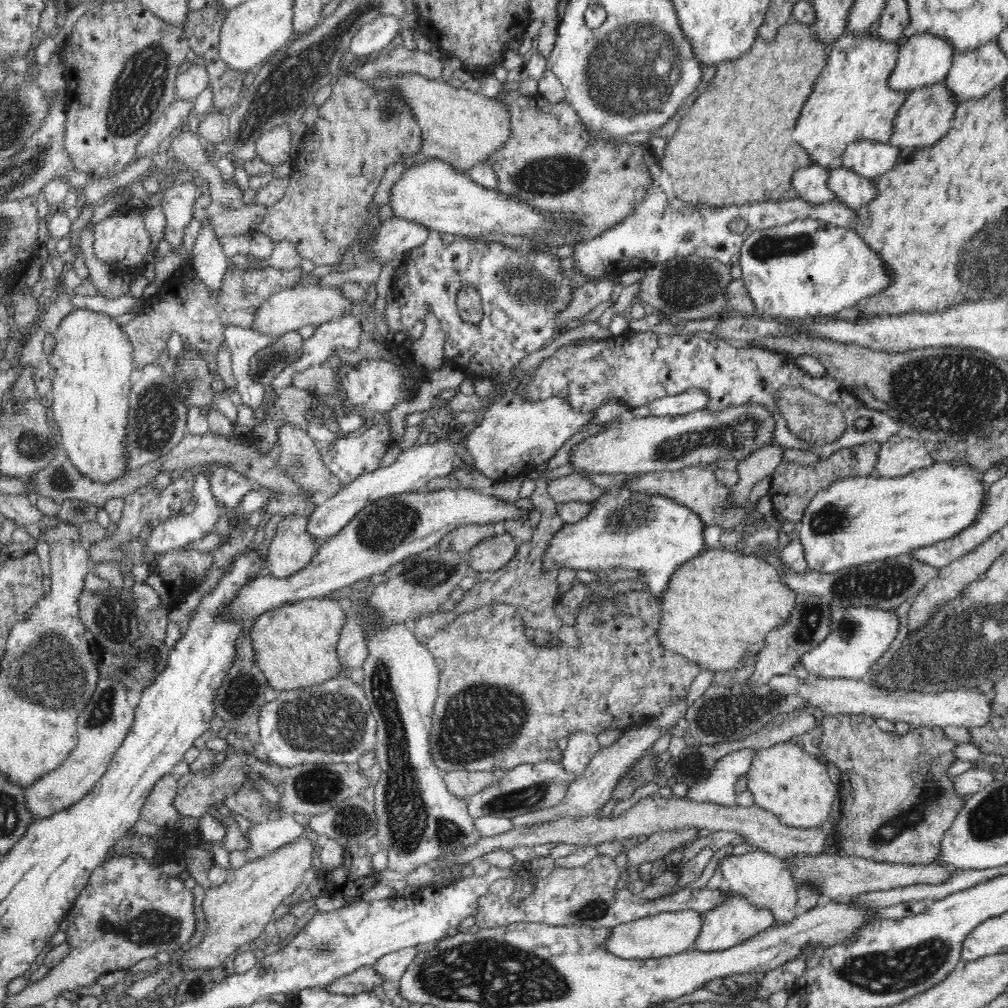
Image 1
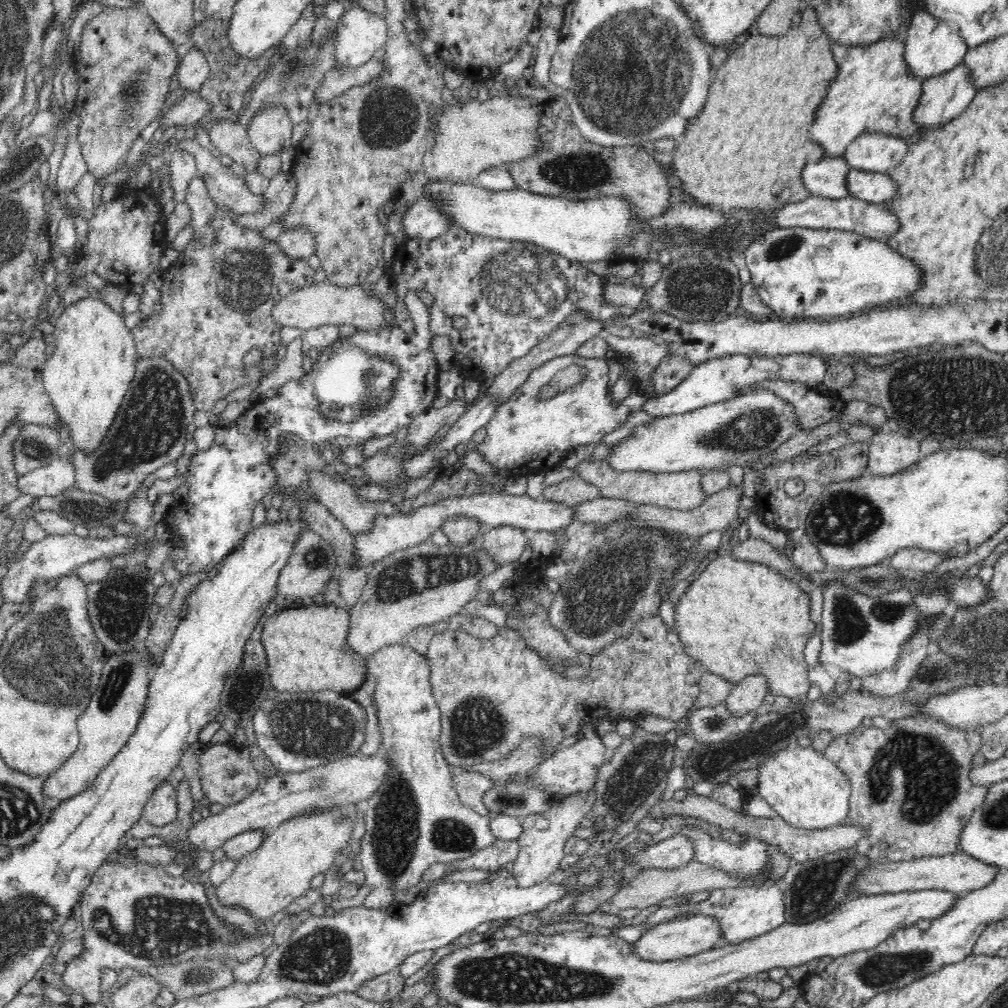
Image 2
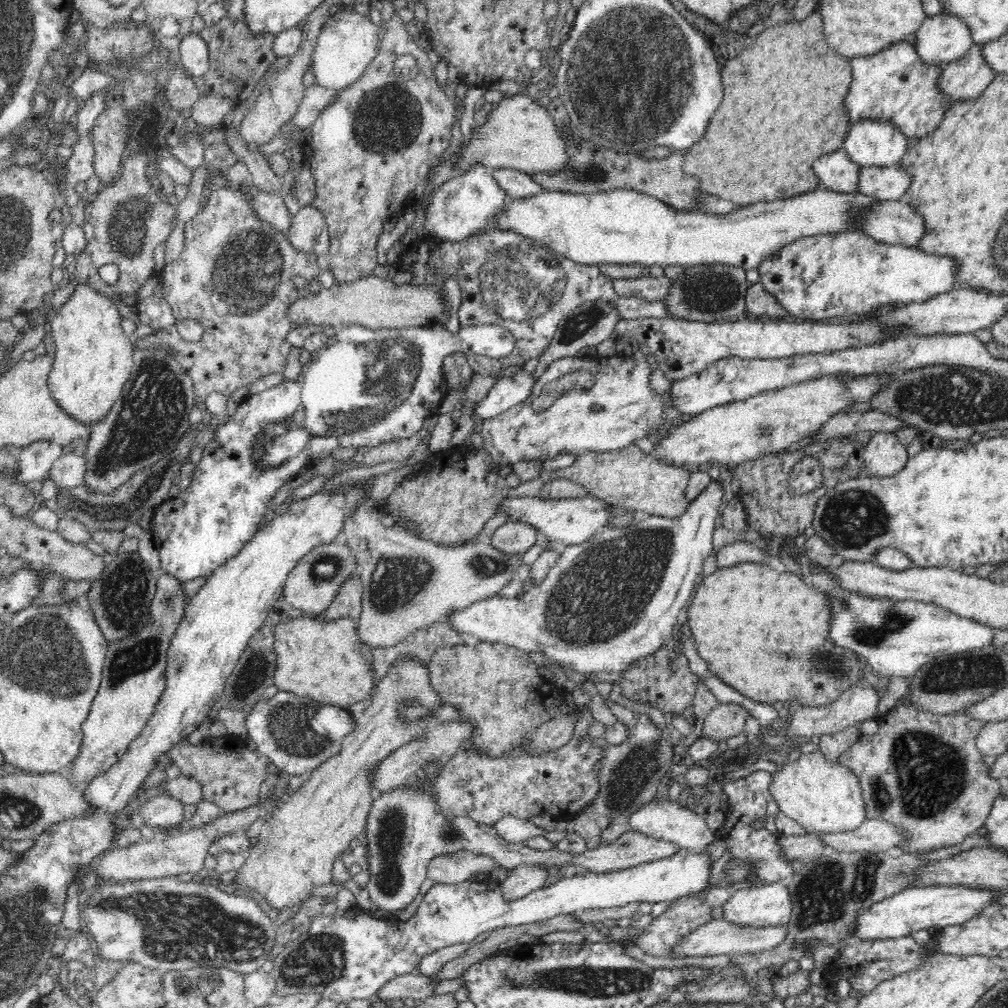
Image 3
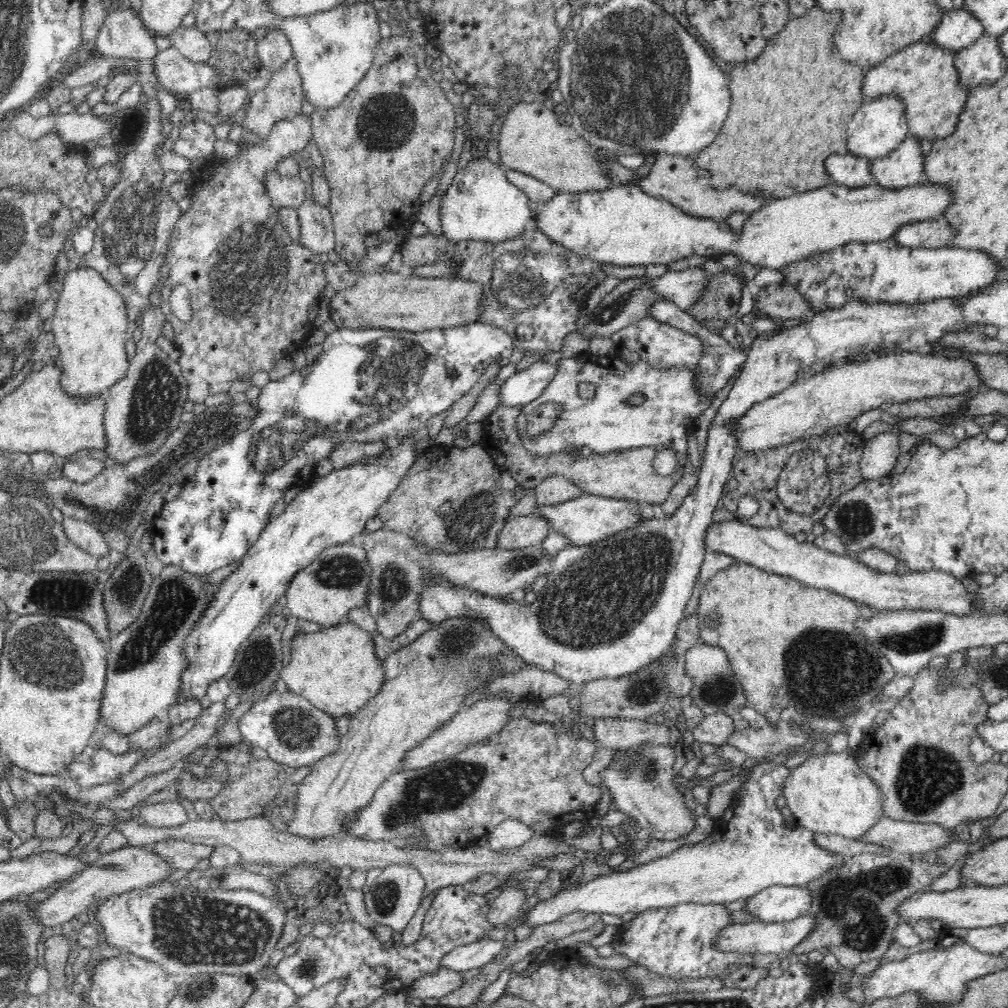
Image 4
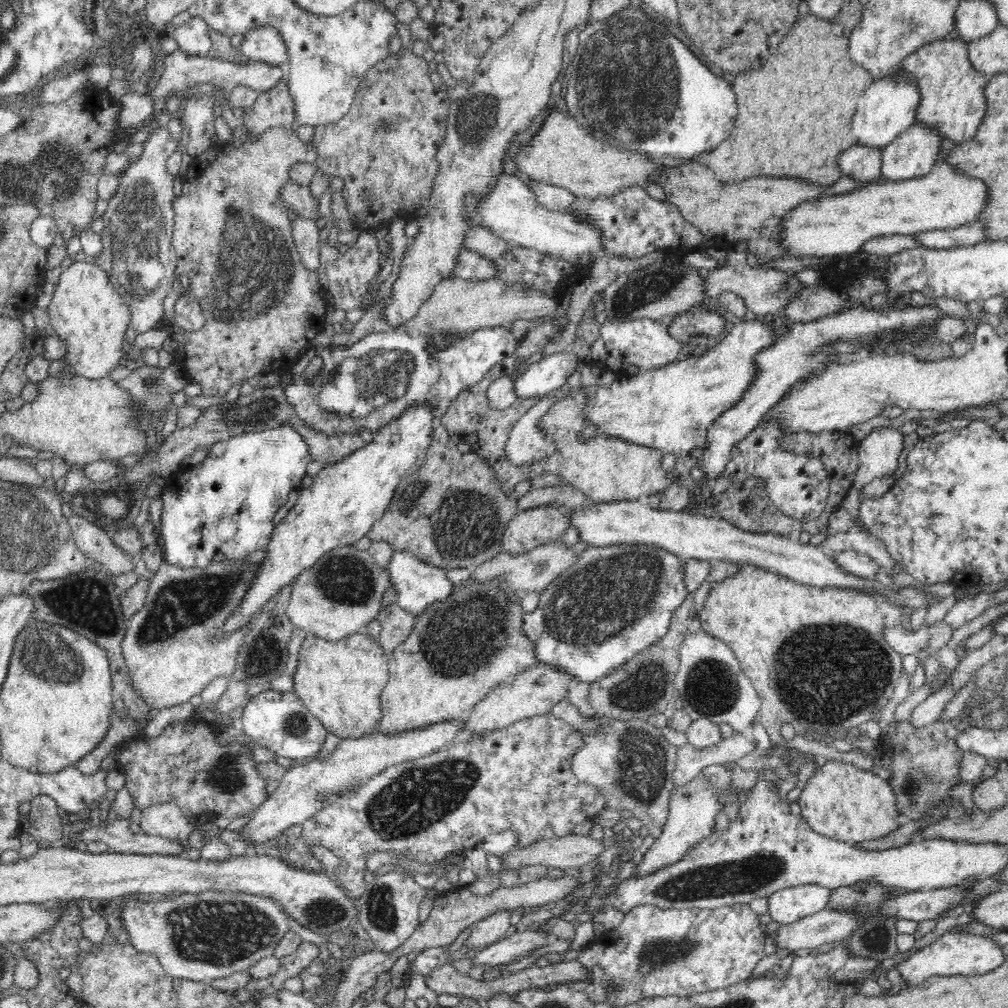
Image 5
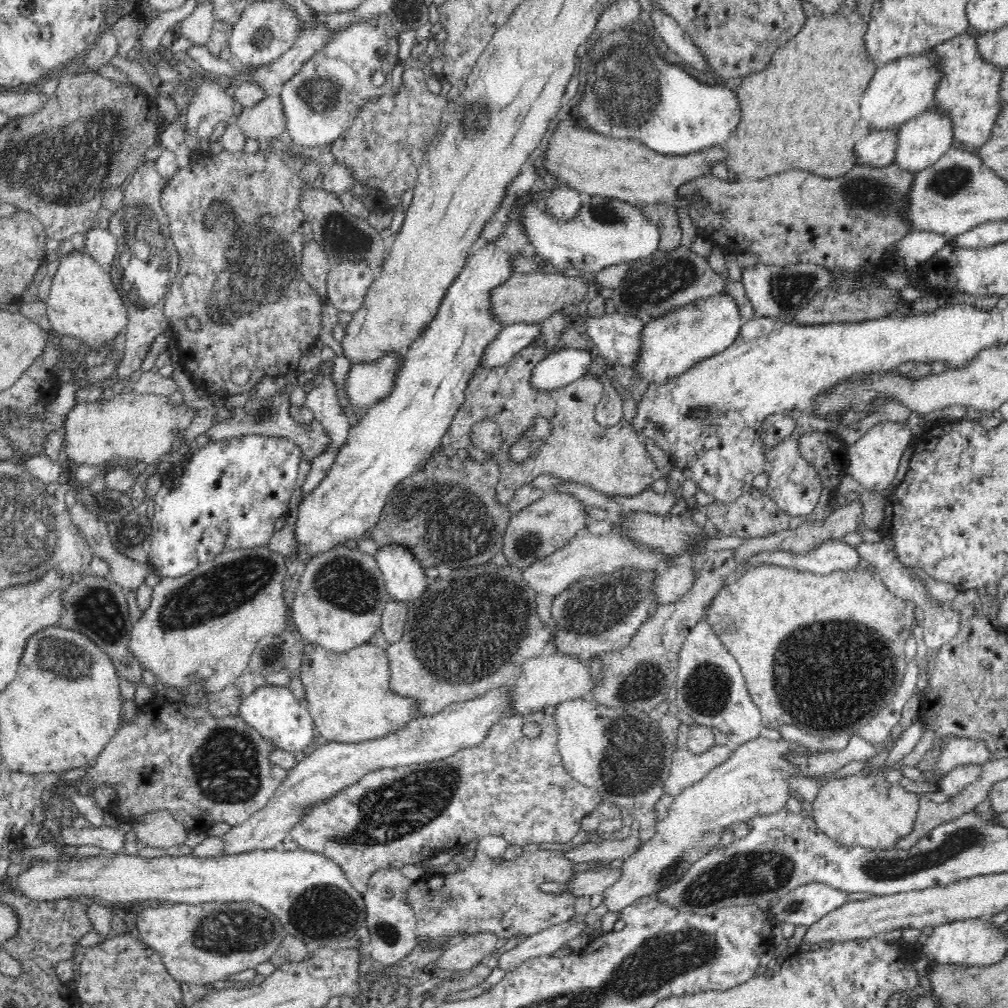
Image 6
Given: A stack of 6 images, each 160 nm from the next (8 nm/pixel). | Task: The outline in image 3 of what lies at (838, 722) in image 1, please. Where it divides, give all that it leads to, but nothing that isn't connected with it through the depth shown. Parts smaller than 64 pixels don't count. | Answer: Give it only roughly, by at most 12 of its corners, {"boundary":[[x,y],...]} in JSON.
{"boundary":[[904,703],[837,761],[894,852],[960,844],[1004,786],[986,724]]}

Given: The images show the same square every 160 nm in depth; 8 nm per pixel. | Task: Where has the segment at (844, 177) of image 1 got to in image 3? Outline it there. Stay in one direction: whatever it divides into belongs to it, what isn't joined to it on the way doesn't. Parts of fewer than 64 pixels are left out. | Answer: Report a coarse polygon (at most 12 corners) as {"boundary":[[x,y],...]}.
{"boundary":[[900,166],[862,167],[859,190],[880,201],[905,199],[911,175]]}

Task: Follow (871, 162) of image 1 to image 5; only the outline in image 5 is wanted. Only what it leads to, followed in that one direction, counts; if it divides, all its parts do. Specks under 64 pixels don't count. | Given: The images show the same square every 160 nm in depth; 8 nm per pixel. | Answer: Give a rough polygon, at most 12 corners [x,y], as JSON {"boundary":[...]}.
{"boundary":[[908,73],[874,79],[852,118],[855,142],[883,149],[916,123]]}

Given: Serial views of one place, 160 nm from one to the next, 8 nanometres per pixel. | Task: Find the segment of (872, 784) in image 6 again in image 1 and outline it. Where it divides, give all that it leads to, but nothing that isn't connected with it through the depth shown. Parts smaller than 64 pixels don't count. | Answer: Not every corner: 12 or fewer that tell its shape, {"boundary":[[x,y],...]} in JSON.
{"boundary":[[801,743],[756,752],[755,804],[782,824],[830,818],[838,785]]}

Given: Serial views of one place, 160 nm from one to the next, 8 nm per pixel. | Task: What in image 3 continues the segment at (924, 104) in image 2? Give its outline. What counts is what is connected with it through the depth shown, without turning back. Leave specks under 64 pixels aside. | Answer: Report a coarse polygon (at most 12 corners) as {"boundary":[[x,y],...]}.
{"boundary":[[973,43],[943,66],[938,89],[954,104],[980,96],[996,75]]}

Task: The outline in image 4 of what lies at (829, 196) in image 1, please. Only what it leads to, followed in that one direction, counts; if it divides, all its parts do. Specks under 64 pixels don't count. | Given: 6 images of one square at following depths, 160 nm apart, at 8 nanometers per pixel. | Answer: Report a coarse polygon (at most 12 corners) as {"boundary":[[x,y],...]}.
{"boundary":[[850,153],[826,160],[833,184],[875,185],[871,161]]}

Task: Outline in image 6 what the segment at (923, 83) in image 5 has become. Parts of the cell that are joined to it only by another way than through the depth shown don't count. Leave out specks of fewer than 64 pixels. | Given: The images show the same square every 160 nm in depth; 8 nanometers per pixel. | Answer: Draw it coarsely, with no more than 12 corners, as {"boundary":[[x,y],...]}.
{"boundary":[[964,33],[932,49],[933,108],[980,147],[1000,116],[998,66]]}

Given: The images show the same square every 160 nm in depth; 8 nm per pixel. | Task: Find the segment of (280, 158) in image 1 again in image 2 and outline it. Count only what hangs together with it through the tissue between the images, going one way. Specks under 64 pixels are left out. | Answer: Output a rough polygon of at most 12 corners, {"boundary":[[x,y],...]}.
{"boundary":[[266,105],[247,135],[261,156],[292,147],[293,122],[282,105]]}

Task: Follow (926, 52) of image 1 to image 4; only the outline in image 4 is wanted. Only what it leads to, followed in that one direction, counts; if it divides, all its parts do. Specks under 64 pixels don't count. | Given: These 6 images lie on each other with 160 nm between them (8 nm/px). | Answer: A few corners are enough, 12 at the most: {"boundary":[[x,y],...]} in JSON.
{"boundary":[[966,9],[944,12],[930,43],[958,52],[984,33]]}

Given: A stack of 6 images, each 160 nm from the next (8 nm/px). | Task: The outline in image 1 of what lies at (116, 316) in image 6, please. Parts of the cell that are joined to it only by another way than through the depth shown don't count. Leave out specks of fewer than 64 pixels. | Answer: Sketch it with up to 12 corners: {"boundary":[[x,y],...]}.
{"boundary":[[72,310],[53,336],[61,452],[93,481],[126,475],[132,343]]}

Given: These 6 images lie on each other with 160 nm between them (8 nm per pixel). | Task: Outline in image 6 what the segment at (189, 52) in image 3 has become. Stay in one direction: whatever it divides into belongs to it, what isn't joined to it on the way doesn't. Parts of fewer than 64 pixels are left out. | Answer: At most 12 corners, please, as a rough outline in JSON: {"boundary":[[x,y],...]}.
{"boundary":[[202,1],[179,22],[179,32],[194,45],[211,38],[212,3]]}

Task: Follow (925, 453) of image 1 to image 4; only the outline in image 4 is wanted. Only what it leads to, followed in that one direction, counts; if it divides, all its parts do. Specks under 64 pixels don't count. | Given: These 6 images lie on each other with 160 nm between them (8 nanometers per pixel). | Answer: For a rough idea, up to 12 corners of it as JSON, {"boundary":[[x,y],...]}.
{"boundary":[[899,436],[867,440],[859,462],[865,480],[890,476]]}

